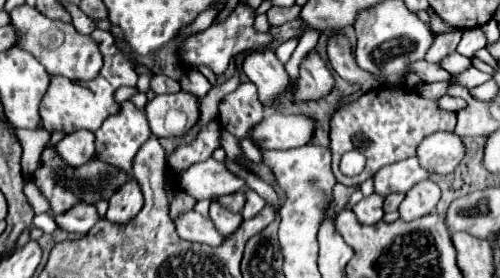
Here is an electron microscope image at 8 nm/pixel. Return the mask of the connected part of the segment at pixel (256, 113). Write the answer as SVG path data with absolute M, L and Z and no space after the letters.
M252 82L240 84L232 94L224 96L218 104L218 120L224 130L236 138L244 138L264 118L264 106L258 100Z

